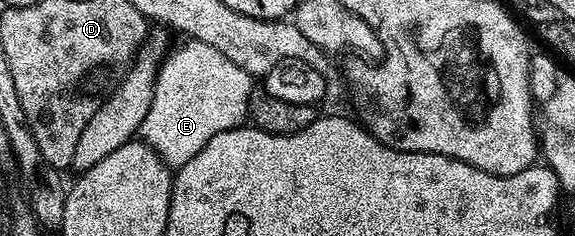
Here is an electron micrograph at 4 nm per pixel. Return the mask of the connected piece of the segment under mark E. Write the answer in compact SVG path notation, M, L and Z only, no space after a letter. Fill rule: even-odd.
M191 39L161 61L154 80L152 106L140 129L141 139L171 170L192 162L218 133L241 127L249 115L254 78L216 48Z

